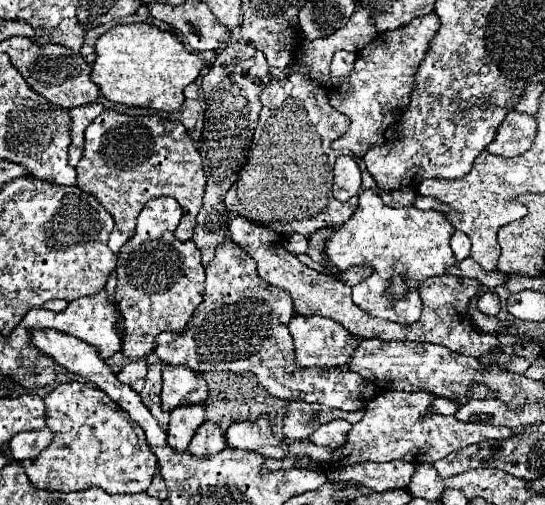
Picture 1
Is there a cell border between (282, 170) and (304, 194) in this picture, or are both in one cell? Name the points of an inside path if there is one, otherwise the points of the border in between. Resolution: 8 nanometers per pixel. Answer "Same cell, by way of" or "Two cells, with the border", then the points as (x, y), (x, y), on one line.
Same cell, by way of (299, 177)

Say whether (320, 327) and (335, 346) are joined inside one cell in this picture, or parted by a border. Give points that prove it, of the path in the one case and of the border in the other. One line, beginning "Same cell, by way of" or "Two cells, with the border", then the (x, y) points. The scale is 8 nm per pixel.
Same cell, by way of (338, 331)

